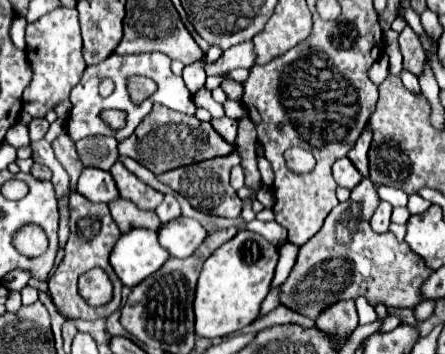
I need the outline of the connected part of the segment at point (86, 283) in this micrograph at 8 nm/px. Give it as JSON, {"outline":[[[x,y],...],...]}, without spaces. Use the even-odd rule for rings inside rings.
{"outline":[[[92,268],[78,280],[80,296],[92,306],[104,306],[112,300],[112,282],[102,268]]]}

